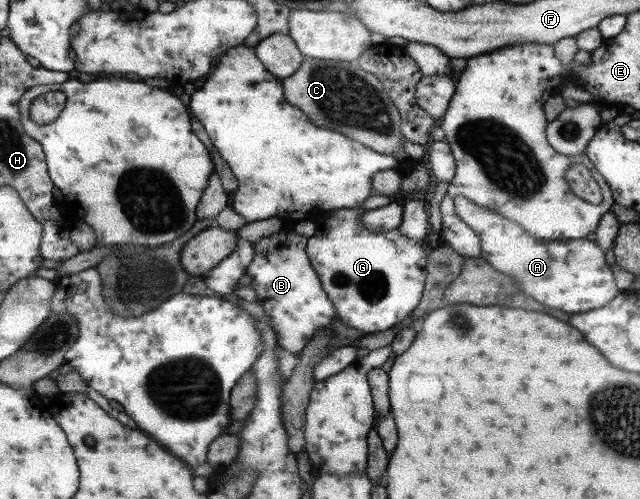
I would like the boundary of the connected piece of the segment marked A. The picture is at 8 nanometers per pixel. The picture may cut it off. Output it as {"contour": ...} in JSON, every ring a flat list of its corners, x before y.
{"contour":[[457,195,455,207,459,217,480,237,481,258,493,269,509,275,517,287,535,301,565,313,580,314,607,306,621,293,612,266,605,261,605,251,593,238,563,242,537,239,520,224,499,215,497,211,479,207,463,195]]}

